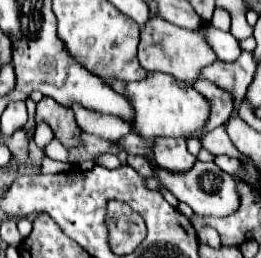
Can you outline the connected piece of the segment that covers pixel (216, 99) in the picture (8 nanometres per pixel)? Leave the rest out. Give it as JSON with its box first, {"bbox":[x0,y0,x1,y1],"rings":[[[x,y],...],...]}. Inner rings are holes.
{"bbox":[192,78,234,132],"rings":[[[204,78],[192,82],[192,86],[194,86],[198,92],[206,94],[206,98],[208,98],[210,104],[212,104],[212,112],[210,112],[210,120],[208,120],[208,124],[206,124],[206,132],[210,132],[210,130],[214,130],[216,126],[224,124],[224,122],[230,118],[230,114],[234,112],[232,94],[228,94],[228,90],[216,88],[216,84],[212,84],[212,82],[204,80]]]}

